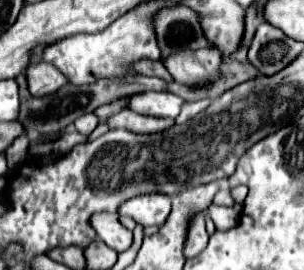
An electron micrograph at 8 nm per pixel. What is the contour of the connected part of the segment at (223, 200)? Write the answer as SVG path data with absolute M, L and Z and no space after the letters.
M223 180L223 184L221 184L221 190L219 190L219 194L213 198L213 202L217 204L217 206L233 206L233 198L231 198L231 194L229 194L229 184Z

